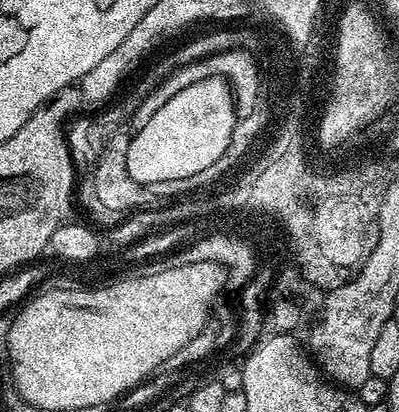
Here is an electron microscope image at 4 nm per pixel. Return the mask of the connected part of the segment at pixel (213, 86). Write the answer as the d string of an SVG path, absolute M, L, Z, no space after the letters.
M224 76L208 77L198 82L191 83L189 87L184 87L183 91L179 91L178 94L171 96L171 99L167 100L167 103L163 107L159 108L151 119L147 120L147 123L140 126L136 130L137 134L132 134L129 142L129 150L127 151L127 163L125 164L125 170L131 175L131 179L136 181L138 185L144 187L154 187L153 185L160 186L162 183L166 183L169 180L187 180L189 176L195 175L196 172L203 171L204 169L210 169L213 164L227 151L228 144L231 143L232 131L238 121L238 112L235 108L234 94L231 92L231 85Z

